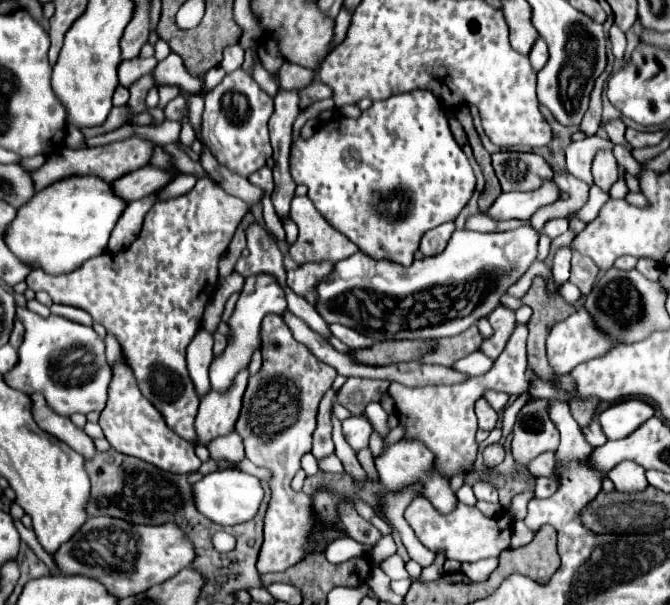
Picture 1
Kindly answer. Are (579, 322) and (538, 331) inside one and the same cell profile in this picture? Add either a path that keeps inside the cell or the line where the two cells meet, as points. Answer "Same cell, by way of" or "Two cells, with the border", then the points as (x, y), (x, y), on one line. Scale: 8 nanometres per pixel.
Two cells, with the border (565, 376), (558, 375), (550, 367), (546, 359), (546, 341), (550, 327), (566, 320), (576, 310)

